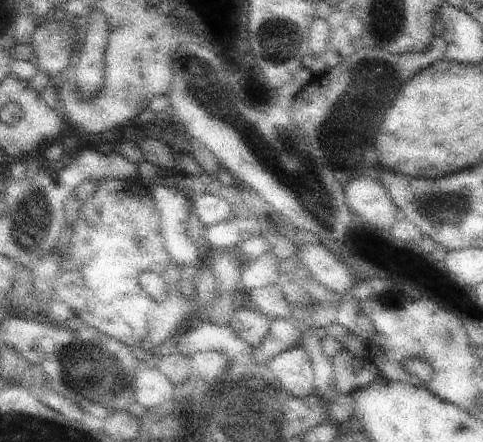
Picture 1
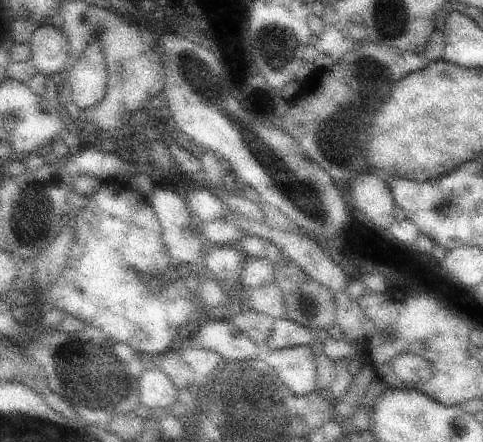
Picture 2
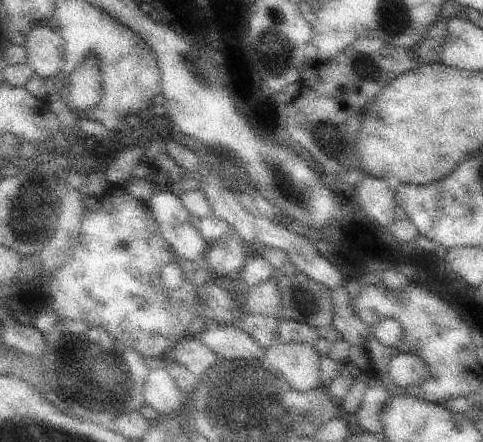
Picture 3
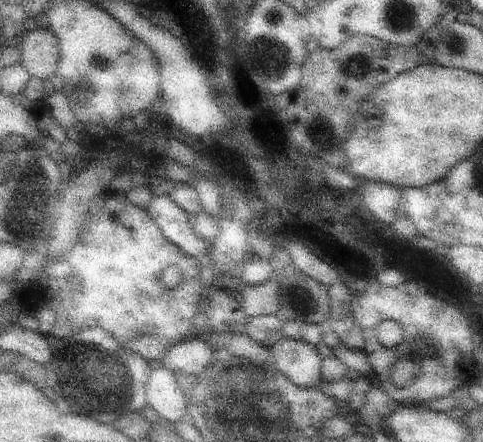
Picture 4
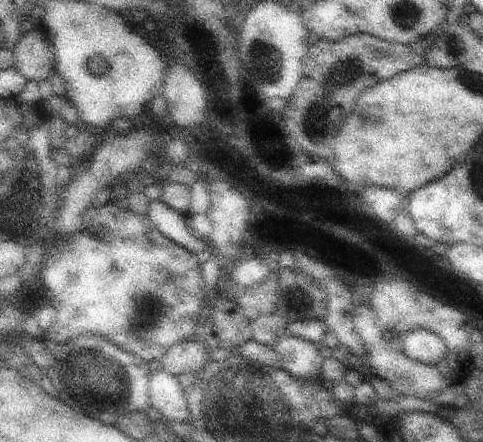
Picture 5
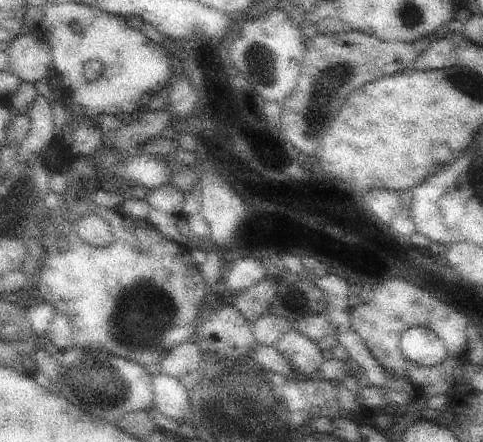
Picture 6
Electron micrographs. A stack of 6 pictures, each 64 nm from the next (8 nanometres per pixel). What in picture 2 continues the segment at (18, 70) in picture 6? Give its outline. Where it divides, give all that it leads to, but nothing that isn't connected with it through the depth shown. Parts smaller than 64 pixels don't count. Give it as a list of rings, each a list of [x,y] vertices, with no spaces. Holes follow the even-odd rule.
[[[59,24],[51,26],[37,26],[37,30],[29,38],[29,48],[31,48],[31,64],[37,70],[37,74],[43,74],[45,78],[57,76],[67,60],[69,60],[69,42],[59,28]]]

